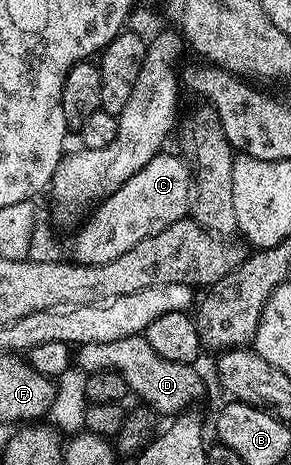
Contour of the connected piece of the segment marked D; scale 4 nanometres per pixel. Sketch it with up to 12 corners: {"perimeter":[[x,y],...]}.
{"perimeter":[[146,338],[79,345],[81,373],[110,370],[157,414],[193,407],[193,365],[166,362]]}

